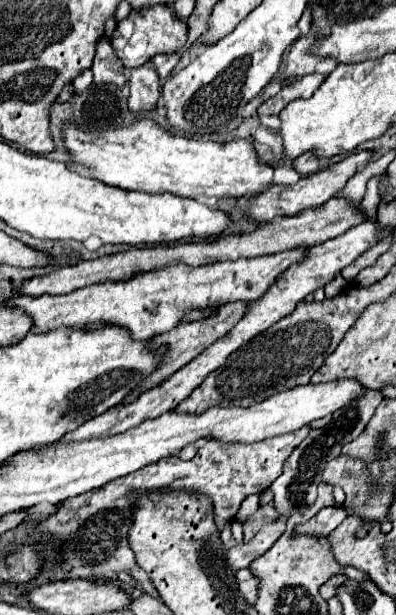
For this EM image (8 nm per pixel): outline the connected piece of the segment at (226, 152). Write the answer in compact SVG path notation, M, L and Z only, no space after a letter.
M140 120L128 128L106 132L84 132L74 124L64 126L64 144L74 162L94 168L94 178L116 184L124 190L142 190L148 194L176 194L184 198L240 198L258 196L272 186L274 168L260 162L258 152L248 140L232 142L202 142L188 140L162 130L152 120Z

